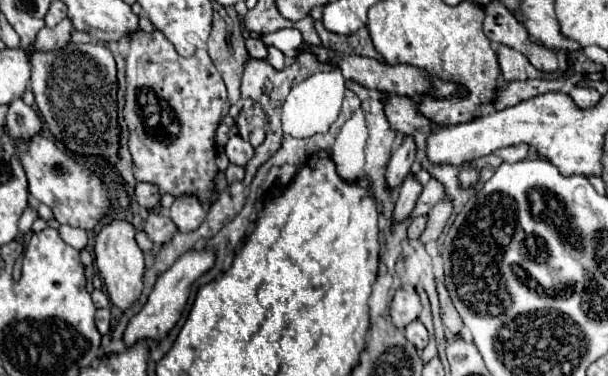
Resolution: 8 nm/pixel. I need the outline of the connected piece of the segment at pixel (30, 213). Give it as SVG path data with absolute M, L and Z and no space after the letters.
M29 205L27 209L25 209L25 213L21 215L21 219L19 219L19 236L17 241L23 243L23 233L27 233L27 231L31 231L31 225L33 225L33 221L35 219L39 219L39 215L37 215L37 209L33 207L33 205Z

